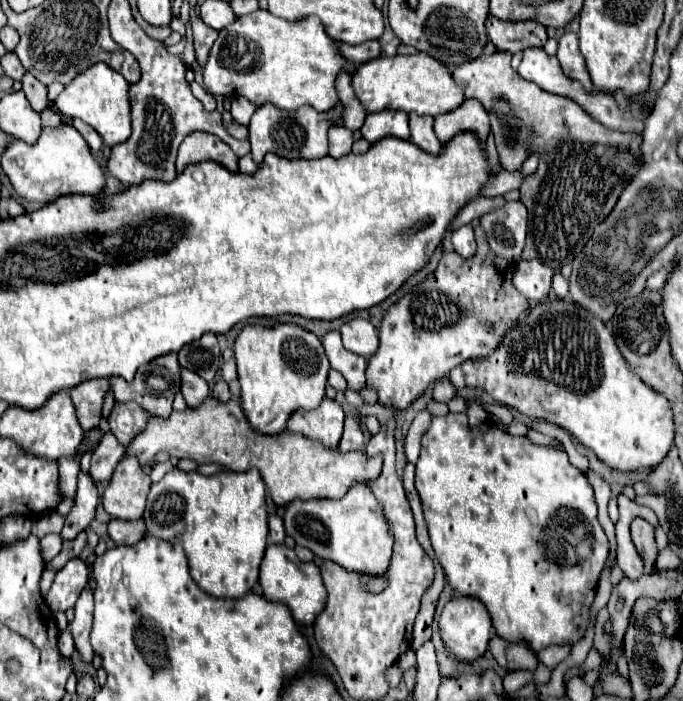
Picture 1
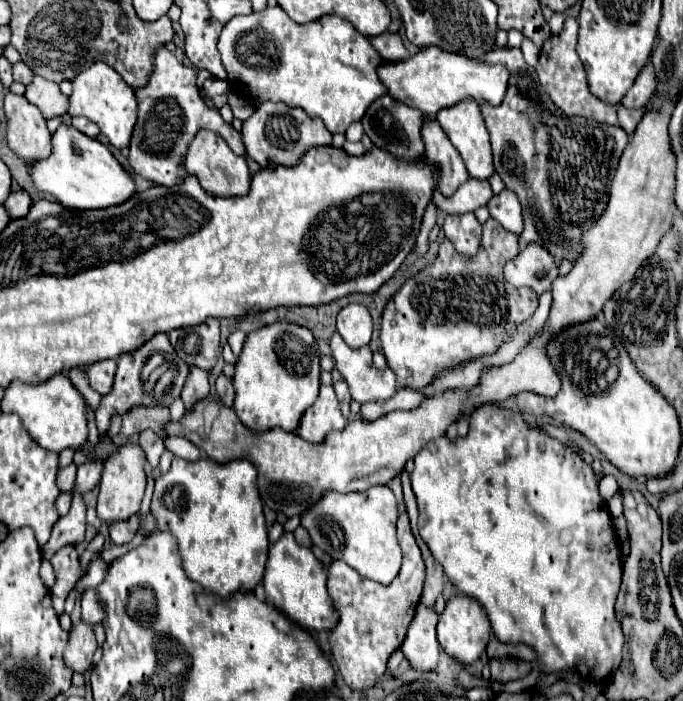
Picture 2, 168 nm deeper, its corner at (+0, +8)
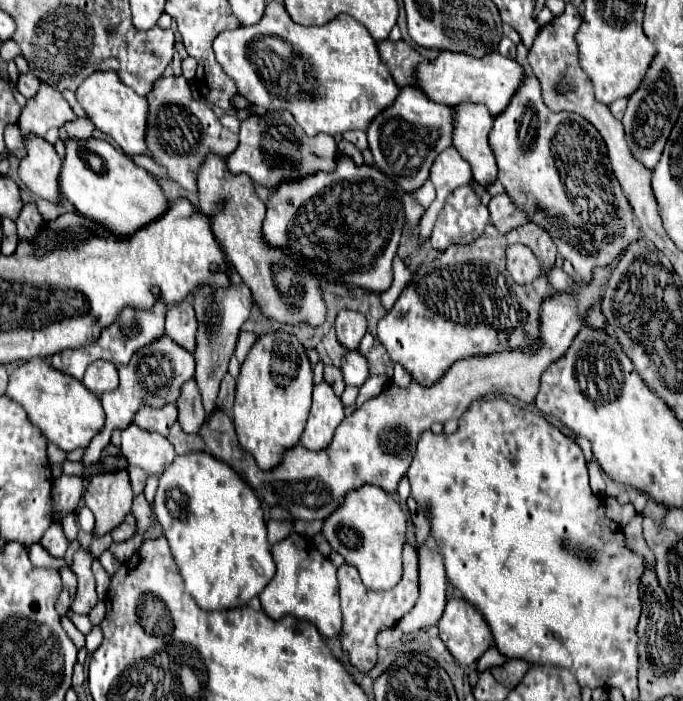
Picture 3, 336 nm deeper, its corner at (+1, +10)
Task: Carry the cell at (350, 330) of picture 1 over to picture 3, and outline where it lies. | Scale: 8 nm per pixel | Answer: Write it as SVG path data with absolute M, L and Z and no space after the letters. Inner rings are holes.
M341 310L337 314L337 338L347 350L357 350L361 338L367 332L367 318L355 310Z

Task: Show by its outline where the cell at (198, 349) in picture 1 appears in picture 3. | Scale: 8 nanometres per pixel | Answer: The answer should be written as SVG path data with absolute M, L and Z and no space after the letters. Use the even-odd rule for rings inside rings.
M181 302L167 310L165 334L191 354L197 348L197 328L199 322L195 318L195 310L191 302Z

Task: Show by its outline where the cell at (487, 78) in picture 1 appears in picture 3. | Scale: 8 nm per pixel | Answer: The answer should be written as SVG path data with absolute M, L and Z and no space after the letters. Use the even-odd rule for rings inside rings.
M523 44L517 46L517 62L523 66L525 78L511 98L509 108L495 116L493 130L489 134L491 150L497 156L499 182L505 186L505 192L509 194L513 204L525 212L529 222L543 226L551 234L557 252L565 260L569 260L575 268L575 274L587 282L595 266L613 264L613 260L617 260L623 250L637 240L639 226L633 226L633 214L629 214L621 184L615 180L615 174L611 172L611 162L607 160L607 146L603 144L603 138L597 134L595 126L585 122L583 116L575 116L571 112L555 114L543 104L541 84L527 64L527 48ZM607 234L623 234L623 238L615 244L607 244Z

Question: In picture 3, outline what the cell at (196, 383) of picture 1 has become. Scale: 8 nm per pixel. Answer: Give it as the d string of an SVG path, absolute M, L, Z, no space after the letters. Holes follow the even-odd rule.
M195 378L187 380L187 384L183 384L181 388L181 396L175 402L177 410L179 410L179 424L187 434L197 434L201 424L205 422L207 414L203 408L203 400L199 396L199 388L195 384Z

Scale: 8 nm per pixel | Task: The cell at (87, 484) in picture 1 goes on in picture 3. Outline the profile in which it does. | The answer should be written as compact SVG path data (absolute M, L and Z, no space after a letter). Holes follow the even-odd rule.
M53 522L51 528L47 528L47 532L41 538L41 546L45 546L49 550L49 554L55 556L55 558L63 558L65 556L69 540L67 540L67 536L63 532L61 522Z

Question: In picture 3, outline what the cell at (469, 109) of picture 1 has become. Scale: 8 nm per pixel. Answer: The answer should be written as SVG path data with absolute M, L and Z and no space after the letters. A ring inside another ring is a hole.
M459 104L453 106L455 112L455 150L471 164L473 180L481 186L489 186L497 180L495 156L489 148L489 130L493 126L493 116L481 104Z

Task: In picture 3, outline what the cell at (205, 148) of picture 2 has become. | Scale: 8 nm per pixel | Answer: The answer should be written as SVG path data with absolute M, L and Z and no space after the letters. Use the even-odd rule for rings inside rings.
M209 152L197 172L197 196L199 208L213 218L213 232L225 248L229 262L235 264L241 280L251 288L253 300L261 306L263 314L287 324L323 324L325 304L321 298L319 280L311 272L299 268L299 264L291 262L281 250L273 250L263 242L261 222L265 218L265 204L257 198L251 178L247 174L231 174L227 168L227 158ZM221 200L229 202L223 210L217 210L215 204Z

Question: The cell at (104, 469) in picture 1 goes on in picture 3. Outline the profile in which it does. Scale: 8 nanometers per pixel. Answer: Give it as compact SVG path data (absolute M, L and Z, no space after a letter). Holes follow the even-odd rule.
M63 474L61 480L57 478L53 482L53 518L55 522L61 520L61 512L73 512L79 504L79 500L83 498L85 486L83 486L83 478L81 476L67 476Z

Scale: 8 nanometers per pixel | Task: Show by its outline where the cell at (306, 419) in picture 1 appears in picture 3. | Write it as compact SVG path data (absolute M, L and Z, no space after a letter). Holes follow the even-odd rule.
M327 382L317 384L313 388L309 420L301 434L301 446L307 450L323 450L331 442L335 428L343 422L343 418L343 404L335 396L333 388Z

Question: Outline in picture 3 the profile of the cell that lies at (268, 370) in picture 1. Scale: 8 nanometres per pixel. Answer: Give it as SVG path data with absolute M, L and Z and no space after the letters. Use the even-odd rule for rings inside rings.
M269 332L257 338L249 350L237 376L233 422L239 444L249 452L259 468L279 464L285 448L299 442L313 396L313 368L307 358L307 348L295 334Z

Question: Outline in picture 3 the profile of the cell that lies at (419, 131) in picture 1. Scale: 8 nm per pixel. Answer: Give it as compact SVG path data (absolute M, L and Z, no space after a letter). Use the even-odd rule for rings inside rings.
M447 148L445 152L441 152L435 158L435 164L431 166L429 180L437 188L437 198L429 206L429 210L425 212L425 216L421 218L421 240L425 240L425 238L431 236L435 218L437 218L439 210L445 204L445 196L451 194L455 188L459 188L463 184L469 184L469 180L471 180L471 168L459 156L459 152L455 148Z

